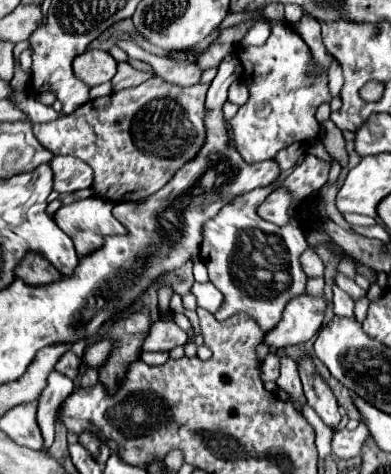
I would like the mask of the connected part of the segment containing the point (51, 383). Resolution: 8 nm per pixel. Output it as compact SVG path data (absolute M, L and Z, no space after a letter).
M59 372L49 374L47 386L39 396L39 414L37 414L41 436L43 436L43 442L45 442L41 452L47 452L49 446L53 444L59 410L61 410L63 402L67 400L67 396L73 392L73 388L75 388L75 384L67 376L63 376Z

